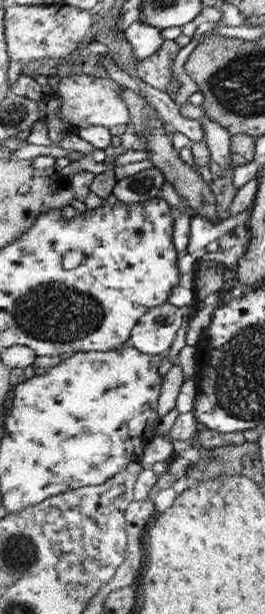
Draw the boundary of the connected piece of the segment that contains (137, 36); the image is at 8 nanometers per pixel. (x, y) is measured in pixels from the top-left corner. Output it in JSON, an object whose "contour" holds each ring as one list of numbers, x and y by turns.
{"contour":[[136,20,123,33,132,46,133,54,142,61,157,53,163,44,161,30,156,26,148,25,143,20]]}

